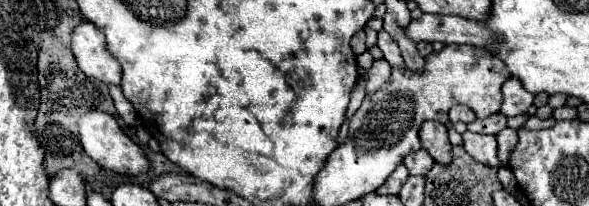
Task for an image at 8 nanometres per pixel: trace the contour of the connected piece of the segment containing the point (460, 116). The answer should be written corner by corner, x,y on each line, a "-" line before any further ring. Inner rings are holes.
454,106
450,110
450,120
452,122
466,122
466,124
470,124
470,122
476,120
476,114
472,110
468,110
466,106

